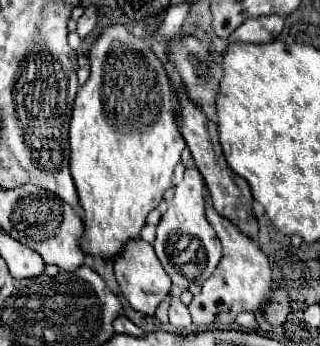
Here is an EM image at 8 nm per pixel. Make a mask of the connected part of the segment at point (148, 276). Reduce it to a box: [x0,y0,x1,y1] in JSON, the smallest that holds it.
[115,240,171,316]

